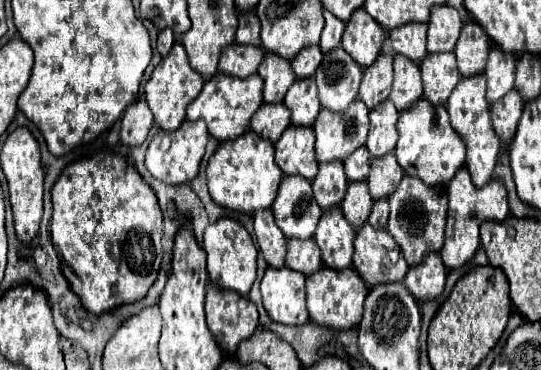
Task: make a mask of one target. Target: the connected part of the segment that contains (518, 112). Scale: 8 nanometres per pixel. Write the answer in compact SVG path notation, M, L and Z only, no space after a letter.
M516 90L508 92L502 100L492 104L492 124L502 142L508 144L514 138L518 120L522 116L522 108L524 108L524 102Z

